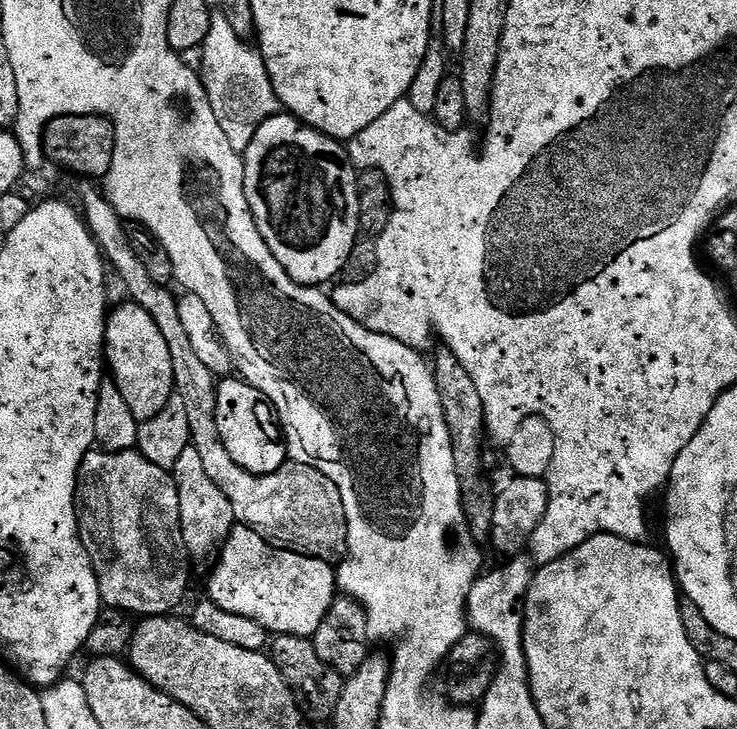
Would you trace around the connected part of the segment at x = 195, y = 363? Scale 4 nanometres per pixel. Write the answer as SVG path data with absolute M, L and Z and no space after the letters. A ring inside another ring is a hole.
M95 183L81 184L84 185L80 188L79 207L82 209L84 223L92 231L111 271L113 268L124 279L124 284L132 295L129 296L131 303L142 306L142 310L146 310L150 318L158 322L158 330L161 331L166 346L170 346L170 362L174 366L176 383L174 394L182 398L190 418L191 447L198 450L206 474L213 480L214 486L218 486L218 490L222 490L222 494L230 498L237 525L254 530L278 548L319 560L339 561L348 547L348 523L338 486L334 486L334 482L330 482L330 478L326 478L326 474L322 474L322 470L311 462L285 462L277 472L255 476L242 470L242 466L238 466L238 462L230 458L226 446L222 446L222 438L216 425L218 377L197 357L197 352L185 333L185 327L182 326L177 297L171 296L165 285L150 278L146 266L142 266L138 254L134 254L134 248L130 246L124 217L118 214L118 210L114 210L107 195L97 185L97 189L92 185Z

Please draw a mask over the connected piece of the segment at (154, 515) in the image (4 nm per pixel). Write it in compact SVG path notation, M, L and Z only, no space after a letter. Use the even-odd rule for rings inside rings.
M93 450L86 454L86 458L82 458L76 483L80 541L96 571L101 601L107 607L117 608L118 611L136 618L175 613L180 599L188 592L190 557L182 538L178 490L171 471L162 466L154 466L154 462L147 460L138 450Z

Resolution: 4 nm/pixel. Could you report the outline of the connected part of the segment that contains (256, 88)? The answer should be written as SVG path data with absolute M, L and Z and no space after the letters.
M216 10L212 14L210 34L206 34L206 42L198 52L198 71L210 98L210 106L226 130L226 138L230 138L230 146L234 146L234 150L241 154L250 146L258 126L277 115L282 108L278 94L270 82L264 59L248 43L245 37L239 36L234 30L234 26L230 26L230 22L226 22L224 15Z

